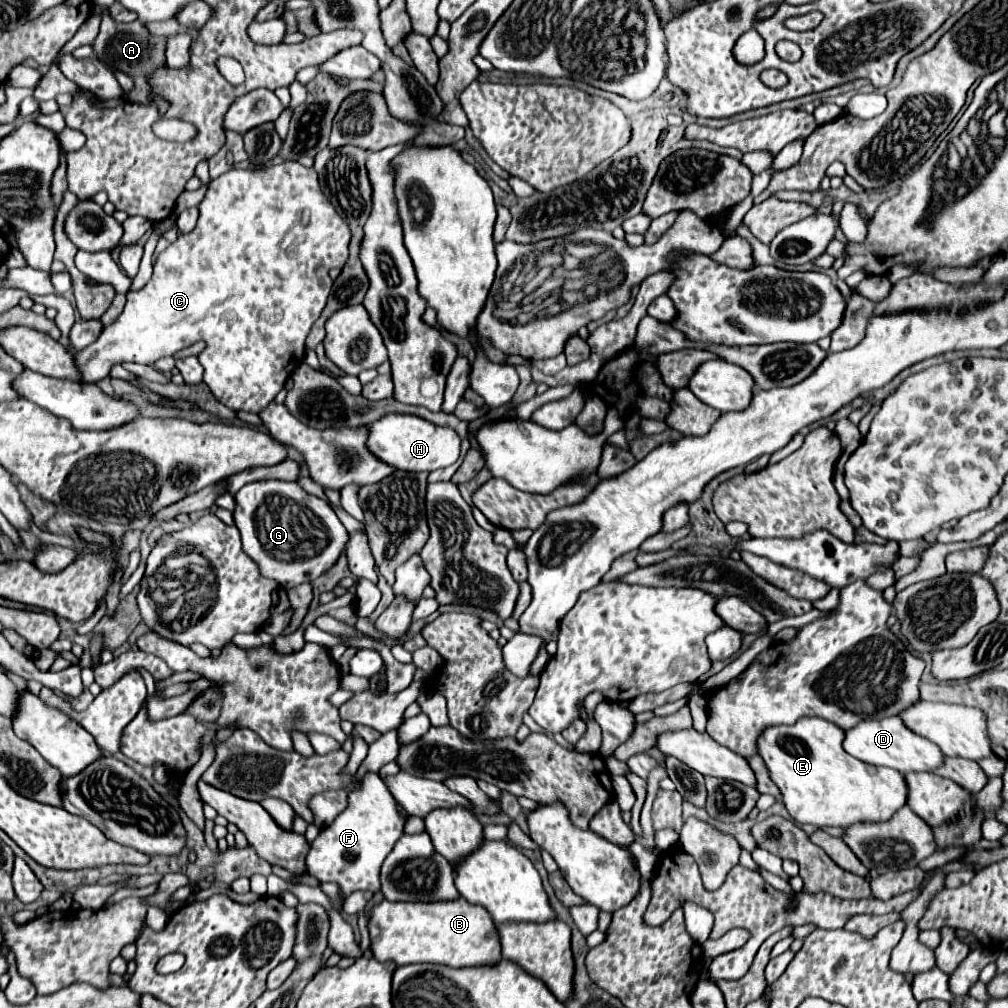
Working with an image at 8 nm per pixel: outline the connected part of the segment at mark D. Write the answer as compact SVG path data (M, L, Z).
M892 715L888 719L866 719L864 723L858 723L856 727L848 729L846 739L844 739L844 751L864 763L892 767L900 773L934 771L944 761L944 753L936 745L932 745L932 743L928 743L928 739L922 739L916 733L912 733L902 723L902 719L896 715Z

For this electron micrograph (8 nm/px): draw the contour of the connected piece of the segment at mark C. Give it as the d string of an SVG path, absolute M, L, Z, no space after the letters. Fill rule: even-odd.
M286 161L280 165L272 165L264 171L254 171L254 169L230 169L228 173L220 175L218 179L212 179L206 191L204 201L200 203L200 219L198 225L192 233L188 235L180 235L178 241L170 243L162 253L158 253L156 263L154 263L154 273L152 279L146 283L144 289L128 293L128 301L126 307L122 311L122 315L110 323L104 325L98 339L84 347L82 351L74 353L76 359L76 367L80 371L80 383L100 383L104 377L110 375L110 369L114 365L122 365L122 363L140 363L140 365L154 365L160 357L166 355L174 355L178 349L184 349L196 341L204 341L206 349L198 355L200 365L204 367L204 383L210 387L210 391L214 393L214 397L224 403L226 407L238 411L250 411L250 413L258 413L260 407L266 407L266 403L274 401L274 397L278 395L278 391L284 387L284 383L288 381L288 377L292 375L292 371L304 361L304 341L306 335L310 331L310 327L314 325L314 321L320 317L330 287L332 287L332 279L328 275L328 271L332 267L344 267L346 259L348 259L348 243L350 243L350 231L346 221L336 213L334 205L324 197L324 193L320 191L318 185L318 175L314 169L308 169L304 165L300 165L298 161Z

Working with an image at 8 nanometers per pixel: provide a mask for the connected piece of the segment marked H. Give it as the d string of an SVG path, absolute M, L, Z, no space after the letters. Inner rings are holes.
M390 413L368 425L368 451L382 463L402 471L434 471L448 467L460 457L460 437L448 427L438 427L422 417Z

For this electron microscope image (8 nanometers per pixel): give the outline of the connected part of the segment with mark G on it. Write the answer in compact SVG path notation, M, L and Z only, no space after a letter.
M254 481L244 485L236 495L236 509L234 509L234 523L242 535L244 551L258 563L260 573L266 579L276 581L284 589L292 589L300 583L318 579L320 575L328 573L330 567L338 561L344 545L348 541L348 531L332 511L332 507L310 493L306 493L298 483L288 481Z

